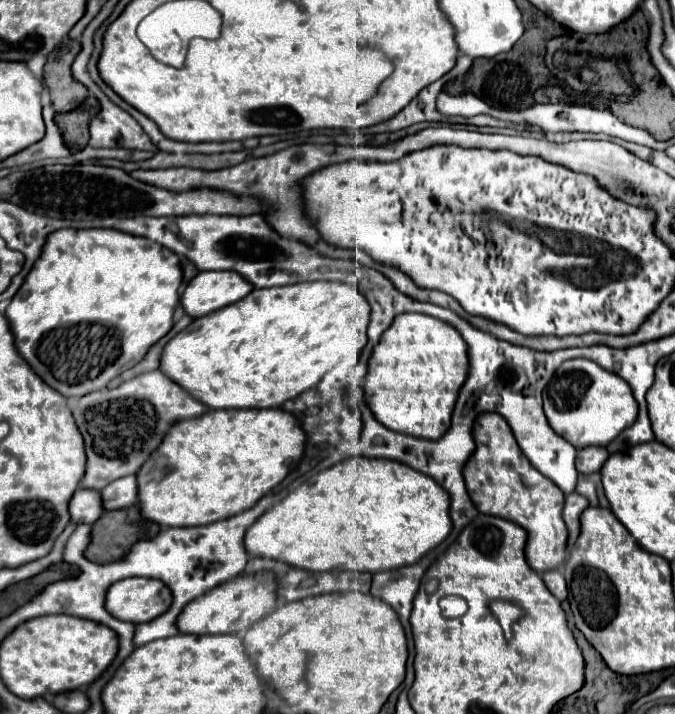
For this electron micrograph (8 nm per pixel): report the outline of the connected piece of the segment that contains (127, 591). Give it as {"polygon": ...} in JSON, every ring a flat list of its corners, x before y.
{"polygon":[[124,578,106,592,106,610,124,622,150,622,172,604,170,590,154,578]]}

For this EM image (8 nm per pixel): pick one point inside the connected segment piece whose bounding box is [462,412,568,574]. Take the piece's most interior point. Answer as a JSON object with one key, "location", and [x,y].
{"location":[499,479]}

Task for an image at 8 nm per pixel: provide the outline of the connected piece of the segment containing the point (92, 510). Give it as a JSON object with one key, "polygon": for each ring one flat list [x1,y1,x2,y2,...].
{"polygon":[[78,488,68,504,72,524,94,524,102,514,100,492]]}

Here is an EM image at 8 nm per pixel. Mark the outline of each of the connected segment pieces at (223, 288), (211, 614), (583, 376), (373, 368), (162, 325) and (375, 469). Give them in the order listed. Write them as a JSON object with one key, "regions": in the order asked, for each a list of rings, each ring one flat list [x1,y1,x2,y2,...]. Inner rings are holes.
{"regions":[[[198,272,186,286,180,306,188,316,200,318,238,302,250,290,252,284,236,272]],[[254,574,238,578,232,578,230,582,224,582,216,588,212,588,208,594,192,600,184,606,182,614,176,620,176,626,182,634,238,634,242,636,254,622,264,618,264,614,270,614,276,608,276,580,272,574]],[[574,358,566,360,548,382,544,390,544,412,554,432,568,440,574,448,592,444,608,446,622,430,634,424,638,404,630,386,620,376,606,372,592,360]],[[400,314,372,350,362,382,364,402,388,430,438,440,450,428,452,408,466,374,466,342,456,328,426,314]],[[64,228,64,230,56,230,48,236,46,244,44,244,44,252,40,254,40,260,36,260,36,264,32,266,32,272,26,276,24,284,20,286,20,290,16,292,16,296,12,298,10,306,6,308,4,316,10,322,12,334,14,334,14,342,18,352,22,354,22,358,32,366,32,370,54,390,58,390,62,396,66,398,80,398,88,392,94,390,102,390,106,388,106,384,116,378,118,374,122,374,124,370,136,366,148,352,148,348,160,340,170,328,172,328,172,314,174,314,174,306,178,304,178,288,182,282,182,270,180,270,180,258,170,252,168,248,148,240,148,238,140,238,140,236,132,236,132,234,124,234,118,230,106,230,106,228,90,228,90,230,72,230,72,228]],[[348,458,328,470,318,472,284,500,266,510,244,534,244,550,250,556,284,560,294,568,310,572,356,570,380,572,418,562,428,550,438,546,450,532,448,494,426,474,384,458]]]}

